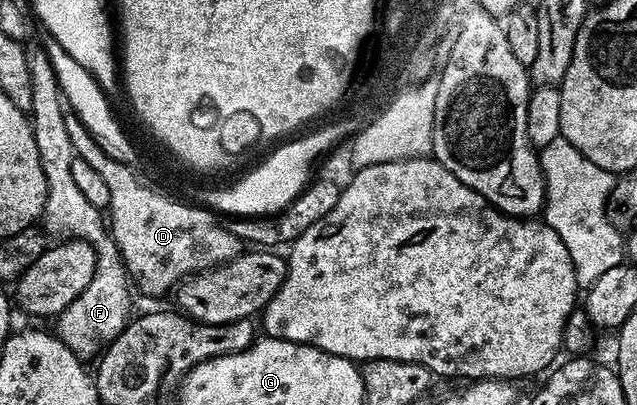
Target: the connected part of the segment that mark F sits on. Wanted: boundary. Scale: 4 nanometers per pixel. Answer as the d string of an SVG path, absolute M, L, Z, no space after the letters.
M29 41L24 44L25 57L27 59L27 70L31 73L31 105L28 109L28 116L33 124L35 133L35 145L39 145L39 161L43 161L43 173L45 174L45 210L43 212L43 227L50 236L60 237L62 240L67 239L86 239L93 246L93 252L97 255L97 266L93 268L93 276L89 278L89 283L75 298L63 313L56 316L55 334L61 339L67 349L71 349L74 354L82 360L89 361L89 358L100 356L109 344L123 333L123 329L131 321L129 315L129 306L132 305L133 299L129 296L129 287L131 291L131 280L129 273L125 269L125 262L117 248L117 242L113 239L112 234L103 218L102 208L91 205L87 197L83 197L83 192L77 188L75 180L71 174L71 161L75 157L71 137L67 133L67 114L63 106L63 98L59 85L56 80L55 69L52 68L51 61L45 52L42 44L37 41Z

